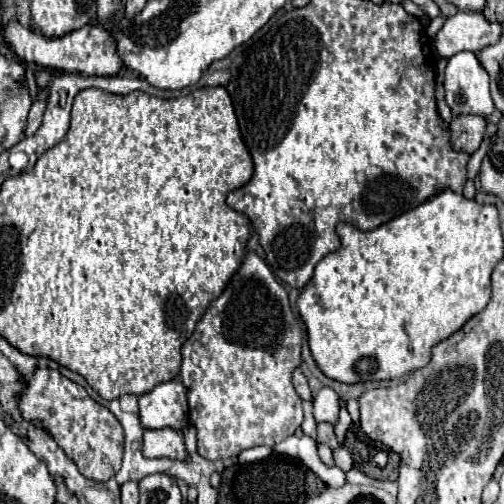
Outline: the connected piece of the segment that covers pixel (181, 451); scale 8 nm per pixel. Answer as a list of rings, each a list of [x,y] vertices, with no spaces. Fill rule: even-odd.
[[[170,427],[144,433],[144,455],[146,457],[168,457],[176,461],[186,461],[188,451],[182,431]]]

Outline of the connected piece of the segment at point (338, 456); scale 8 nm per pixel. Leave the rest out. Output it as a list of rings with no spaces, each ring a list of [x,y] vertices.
[[[344,445],[336,447],[336,449],[334,449],[334,463],[336,463],[342,471],[348,471],[348,469],[352,467],[352,453],[350,453]]]

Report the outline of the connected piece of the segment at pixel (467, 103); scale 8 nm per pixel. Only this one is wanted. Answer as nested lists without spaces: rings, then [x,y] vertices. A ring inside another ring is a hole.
[[[470,51],[456,53],[448,59],[444,89],[446,103],[454,115],[488,117],[494,111],[488,89],[488,73]]]

